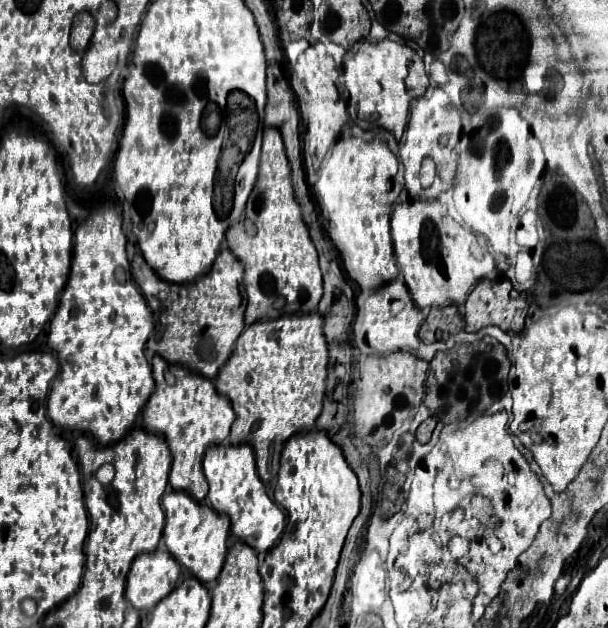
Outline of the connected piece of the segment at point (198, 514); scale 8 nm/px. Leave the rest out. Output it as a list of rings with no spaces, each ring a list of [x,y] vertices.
[[[171,491],[163,497],[163,511],[165,511],[165,531],[163,541],[167,551],[177,559],[181,567],[185,567],[195,579],[201,583],[213,583],[227,555],[227,537],[229,537],[229,519],[211,511],[205,503],[195,503],[183,491]]]

